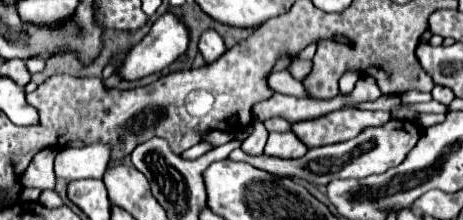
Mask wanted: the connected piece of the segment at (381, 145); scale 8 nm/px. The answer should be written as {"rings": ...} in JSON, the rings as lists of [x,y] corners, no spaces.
{"rings":[[[388,120],[384,126],[366,128],[364,132],[360,132],[360,136],[356,136],[352,140],[346,140],[340,144],[328,144],[328,146],[320,146],[320,148],[310,148],[304,156],[300,156],[296,160],[280,160],[278,156],[268,156],[268,154],[252,156],[240,148],[234,150],[228,158],[248,162],[254,168],[266,170],[274,176],[288,176],[288,178],[296,176],[296,178],[302,178],[312,184],[326,186],[334,178],[366,178],[366,176],[382,174],[388,168],[398,166],[406,158],[406,154],[416,146],[420,134],[422,134],[422,128],[418,128],[410,120]]]}

